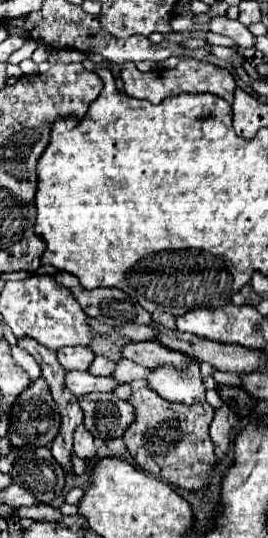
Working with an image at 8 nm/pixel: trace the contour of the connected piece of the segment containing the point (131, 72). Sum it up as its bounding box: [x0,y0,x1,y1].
[122,58,236,104]

